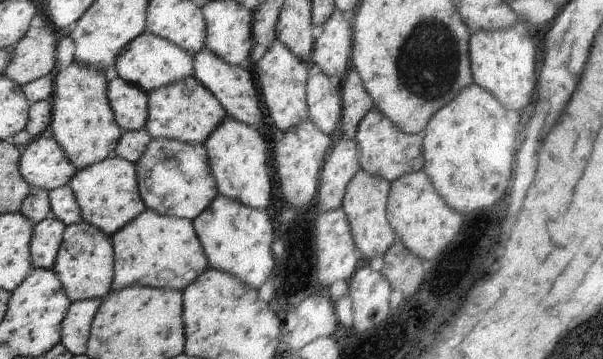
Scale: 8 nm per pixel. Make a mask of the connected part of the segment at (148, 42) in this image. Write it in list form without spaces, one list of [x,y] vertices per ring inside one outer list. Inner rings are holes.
[[[145,32],[123,50],[115,67],[119,77],[150,94],[154,90],[195,76],[195,62],[195,57],[183,47],[156,34]]]

